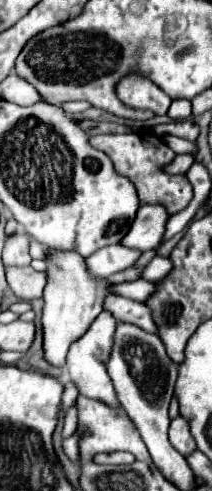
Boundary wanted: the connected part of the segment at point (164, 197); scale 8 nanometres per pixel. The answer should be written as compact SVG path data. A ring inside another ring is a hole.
M123 133L123 135L95 135L89 141L97 149L103 149L111 157L115 169L135 183L141 205L159 201L161 205L167 205L167 209L171 209L171 215L173 215L173 213L185 209L189 205L189 201L193 199L193 187L185 175L169 175L169 173L161 171L161 167L169 165L175 157L173 149L169 149L161 141L161 137Z

